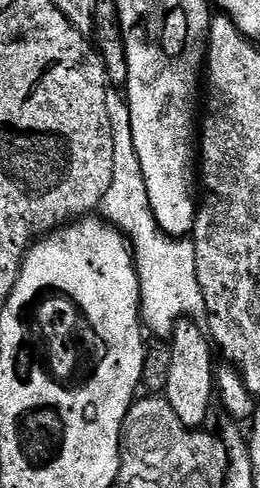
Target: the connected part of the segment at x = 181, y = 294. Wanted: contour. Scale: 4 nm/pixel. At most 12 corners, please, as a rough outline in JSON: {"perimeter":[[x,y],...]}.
{"perimeter":[[118,144],[122,224],[142,287],[142,323],[169,337],[205,313],[194,253],[156,222],[134,144]]}

